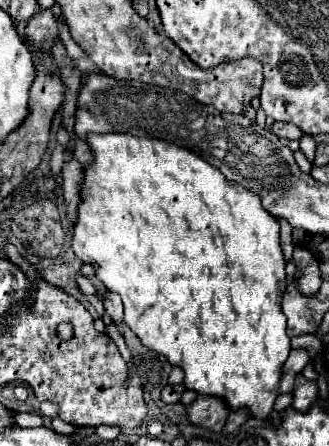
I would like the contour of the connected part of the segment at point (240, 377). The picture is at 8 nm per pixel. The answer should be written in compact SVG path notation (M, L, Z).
M89 134L87 144L93 150L95 162L85 170L79 220L73 228L73 250L77 258L85 264L91 264L95 268L95 276L103 282L103 286L121 296L125 306L123 322L135 332L141 344L165 356L171 366L179 366L183 370L183 386L187 390L205 396L217 396L225 400L229 410L233 412L239 408L249 408L249 414L253 418L267 420L273 412L273 402L279 396L279 380L283 374L281 368L291 350L289 336L285 332L285 314L281 312L281 296L287 286L287 272L285 258L279 246L279 220L259 204L259 196L239 188L237 184L227 182L225 176L217 172L211 164L175 144L155 138L133 138L129 134Z

